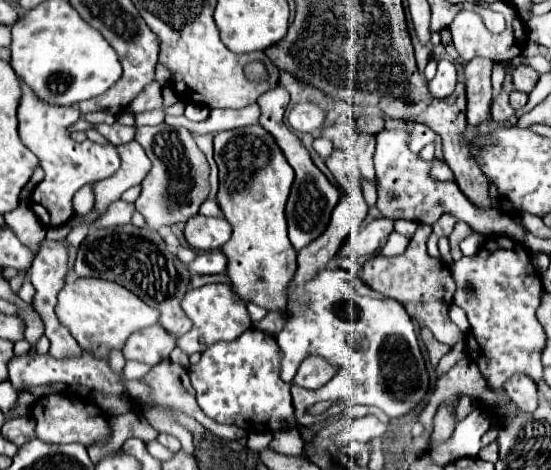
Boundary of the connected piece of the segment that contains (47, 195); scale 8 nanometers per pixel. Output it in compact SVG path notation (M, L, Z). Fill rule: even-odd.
M22 83L22 99L18 107L20 121L20 139L22 143L36 153L40 165L44 169L44 181L32 193L32 209L38 215L44 227L60 227L74 215L72 197L74 193L86 185L100 179L110 177L120 167L120 155L114 145L98 143L76 143L70 137L70 127L78 121L78 111L74 107L54 107L42 103L30 89Z

